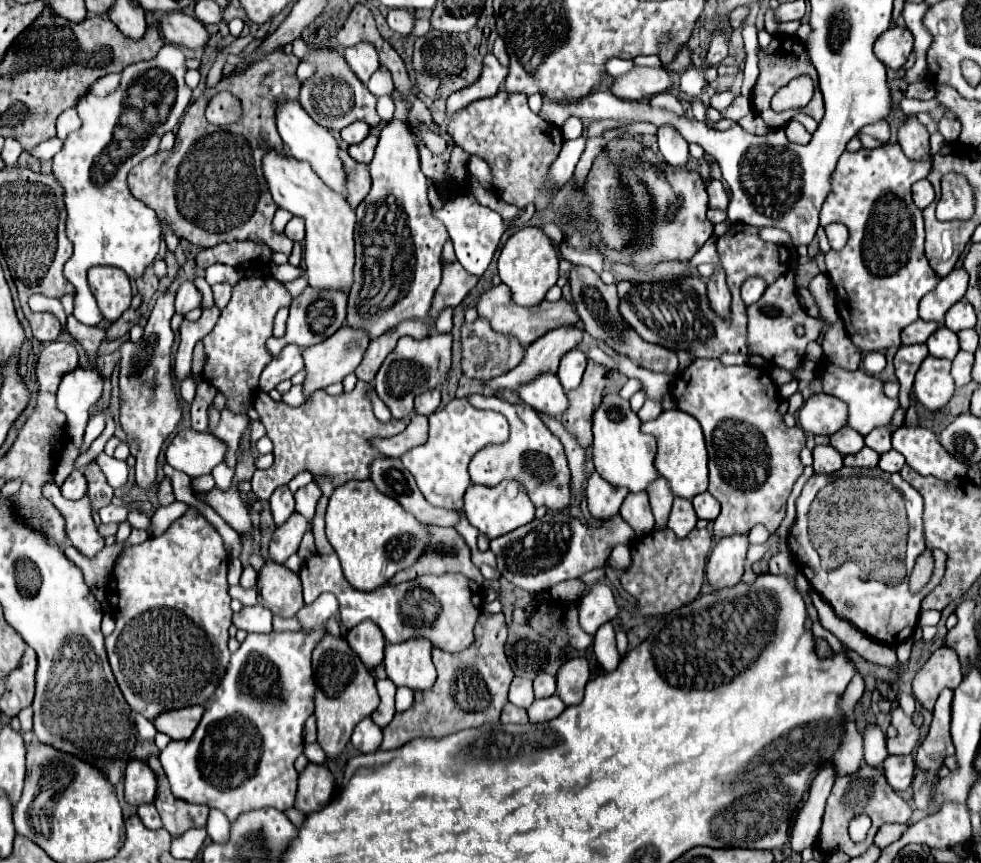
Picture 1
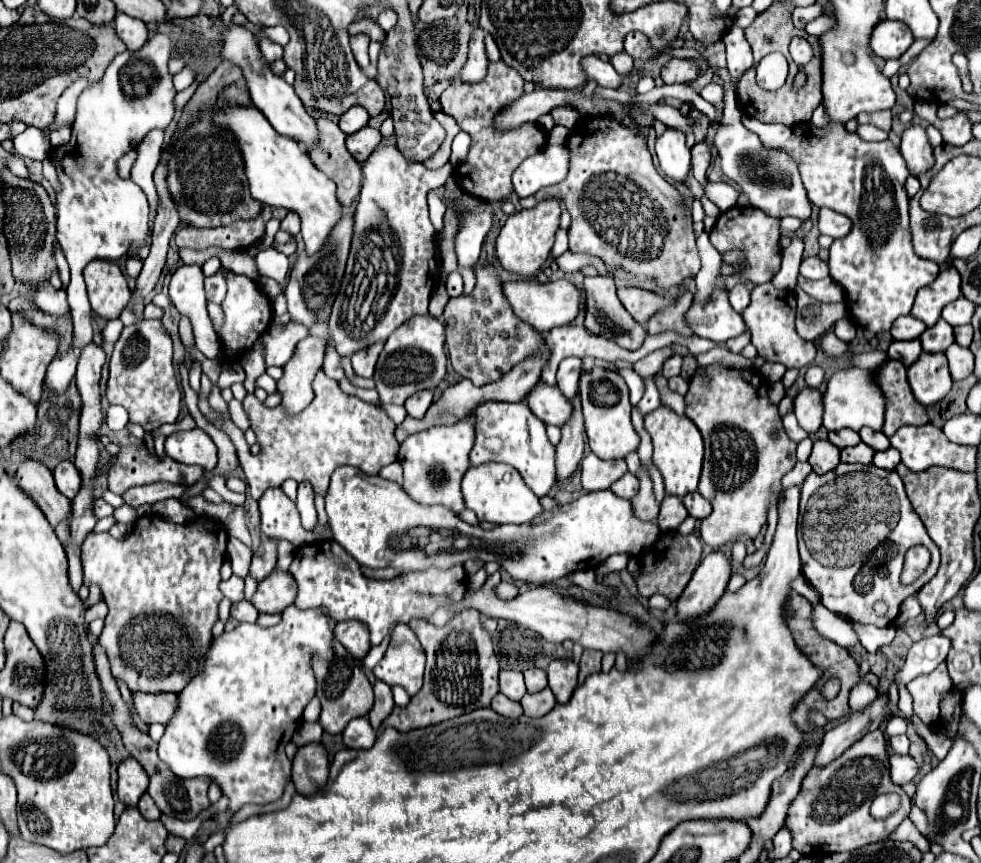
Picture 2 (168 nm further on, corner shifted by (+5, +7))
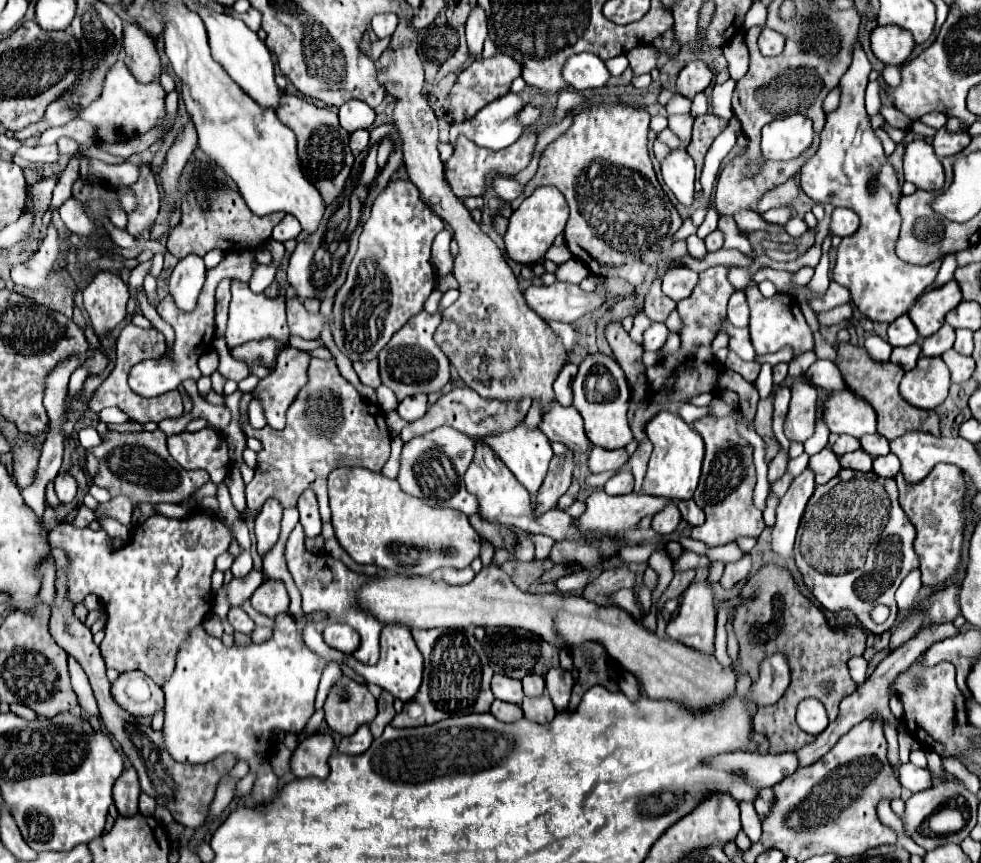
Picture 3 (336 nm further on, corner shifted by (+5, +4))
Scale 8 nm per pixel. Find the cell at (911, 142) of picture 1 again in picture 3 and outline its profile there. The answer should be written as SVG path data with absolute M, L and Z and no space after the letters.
M913 140L905 150L903 164L905 180L919 190L941 190L945 184L945 172L941 160L935 156L933 146L925 140Z

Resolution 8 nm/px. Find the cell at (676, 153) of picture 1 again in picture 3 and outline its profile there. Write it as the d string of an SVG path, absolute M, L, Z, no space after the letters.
M671 150L671 154L661 162L663 180L669 190L675 194L679 204L689 208L693 204L693 182L695 182L695 164L685 150Z

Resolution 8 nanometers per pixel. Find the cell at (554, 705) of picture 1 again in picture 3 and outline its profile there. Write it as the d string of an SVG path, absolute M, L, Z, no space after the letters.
M543 694L543 696L537 696L537 698L525 698L521 708L525 712L525 718L531 720L531 722L537 722L537 724L547 724L557 714L549 694Z

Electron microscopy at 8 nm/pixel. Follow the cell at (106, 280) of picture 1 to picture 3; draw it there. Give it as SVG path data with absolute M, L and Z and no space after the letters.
M99 272L83 290L85 310L99 338L109 334L127 316L129 290L113 272Z

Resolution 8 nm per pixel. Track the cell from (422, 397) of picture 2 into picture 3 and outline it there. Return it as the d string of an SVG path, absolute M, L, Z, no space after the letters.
M415 394L415 396L409 396L405 400L399 402L397 406L397 414L407 420L407 422L413 422L413 420L419 420L425 416L427 412L427 396L425 394Z

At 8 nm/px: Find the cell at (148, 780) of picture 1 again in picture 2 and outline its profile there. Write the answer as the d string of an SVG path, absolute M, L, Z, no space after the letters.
M127 757L117 767L119 781L117 781L117 795L119 801L127 807L135 807L139 797L147 791L149 777L145 775L145 769L137 763L137 759Z

